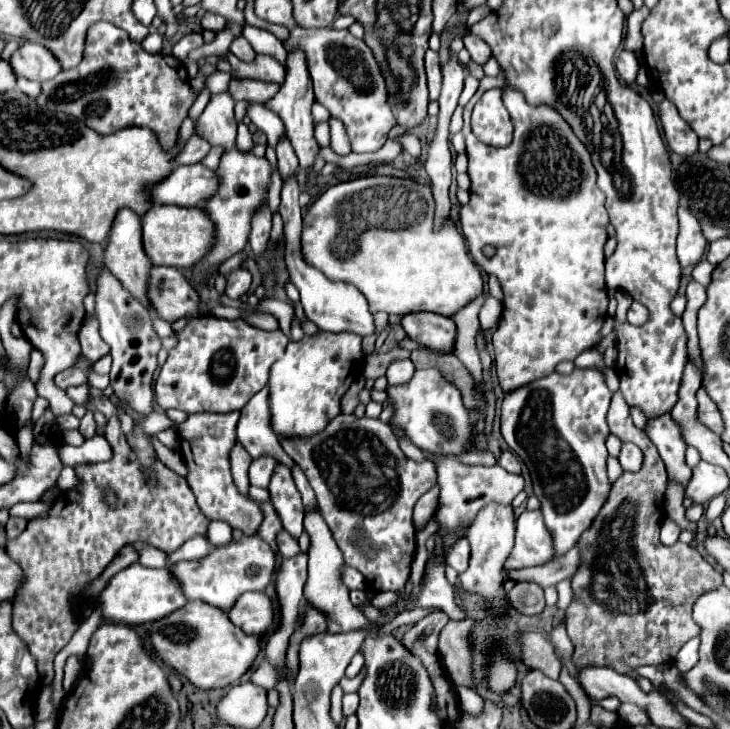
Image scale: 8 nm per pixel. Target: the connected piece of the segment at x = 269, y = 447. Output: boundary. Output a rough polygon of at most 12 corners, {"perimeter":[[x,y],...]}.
{"perimeter":[[268,386],[244,408],[238,442],[263,455],[294,468],[270,428]]}

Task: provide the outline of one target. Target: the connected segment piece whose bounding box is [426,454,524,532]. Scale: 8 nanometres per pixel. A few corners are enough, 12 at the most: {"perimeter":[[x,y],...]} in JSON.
{"perimeter":[[438,466],[440,530],[464,530],[478,510],[510,504],[524,478],[502,466]]}

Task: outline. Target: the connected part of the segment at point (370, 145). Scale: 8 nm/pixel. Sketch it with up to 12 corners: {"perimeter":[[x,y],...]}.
{"perimeter":[[300,30],[316,100],[352,152],[380,150],[396,118],[386,80],[350,30]]}

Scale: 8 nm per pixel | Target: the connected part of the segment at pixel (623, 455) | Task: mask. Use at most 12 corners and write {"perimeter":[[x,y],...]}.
{"perimeter":[[624,442],[618,460],[628,472],[640,470],[642,450]]}

